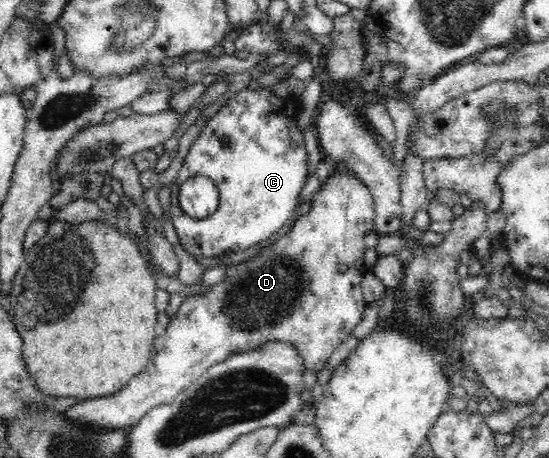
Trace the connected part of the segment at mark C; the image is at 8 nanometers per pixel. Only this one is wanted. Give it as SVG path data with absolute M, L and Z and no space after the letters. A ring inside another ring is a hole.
M244 88L208 120L207 125L191 144L176 182L171 184L171 217L182 246L193 256L214 258L230 252L244 252L259 242L268 241L276 234L294 213L298 196L308 178L308 155L304 135L298 128L300 115L299 97L278 97L270 88L250 91ZM226 138L228 145L221 142ZM195 176L205 176L214 182L219 191L216 212L206 218L192 218L179 205L179 191L182 184Z

